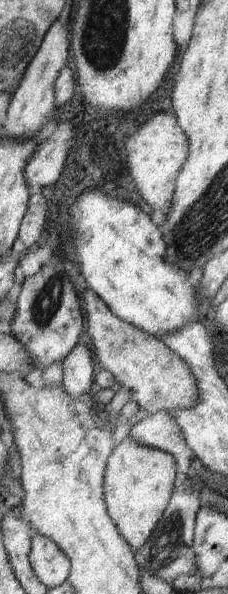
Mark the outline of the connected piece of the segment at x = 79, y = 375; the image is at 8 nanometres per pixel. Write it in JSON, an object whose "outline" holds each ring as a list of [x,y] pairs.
{"outline":[[[78,341],[67,358],[61,362],[63,368],[62,388],[71,396],[79,398],[88,394],[94,382],[94,362],[83,342]]]}

